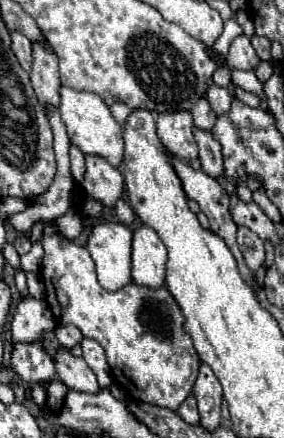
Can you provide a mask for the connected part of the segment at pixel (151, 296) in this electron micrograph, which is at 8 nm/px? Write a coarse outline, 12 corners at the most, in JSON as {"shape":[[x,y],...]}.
{"shape":[[47,225],[45,301],[133,399],[175,411],[201,359],[167,287],[97,283]]}

